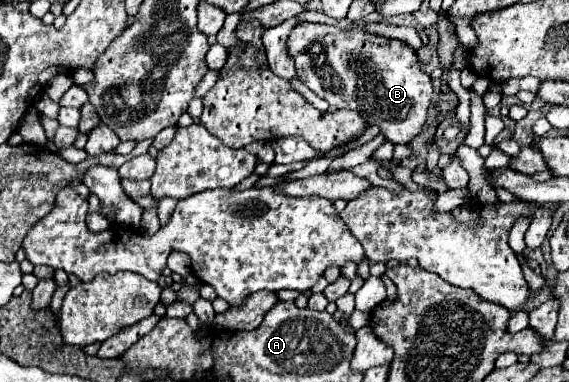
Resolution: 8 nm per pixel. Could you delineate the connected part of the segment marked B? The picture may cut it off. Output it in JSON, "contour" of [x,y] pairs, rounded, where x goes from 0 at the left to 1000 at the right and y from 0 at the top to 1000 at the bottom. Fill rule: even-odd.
{"contour":[[[529,60],[511,81],[504,118],[529,212],[585,285],[631,291],[641,322],[663,327],[691,380],[719,374],[740,348],[757,280],[761,228],[729,134],[708,107],[652,86],[638,71]]]}

